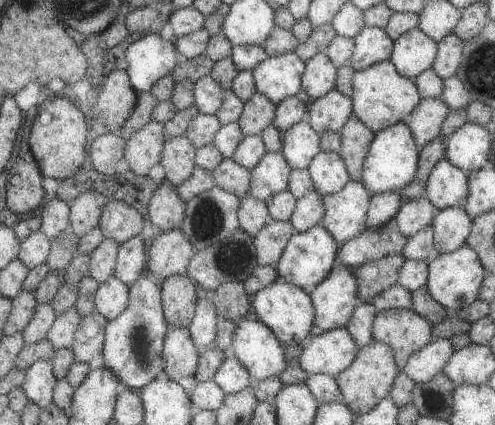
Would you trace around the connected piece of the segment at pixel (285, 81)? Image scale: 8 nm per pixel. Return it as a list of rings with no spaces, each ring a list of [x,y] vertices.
[[[292,51],[267,57],[249,72],[255,91],[277,104],[301,89],[304,66],[304,62]]]

